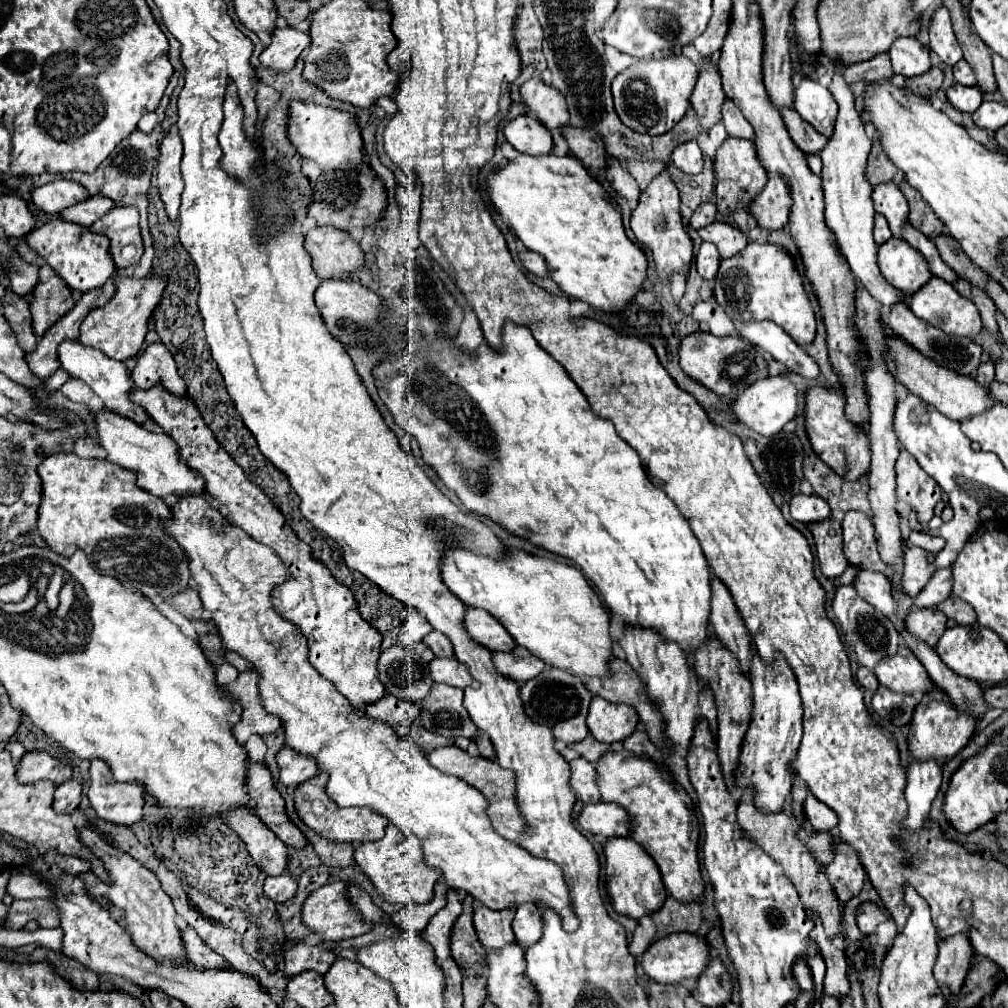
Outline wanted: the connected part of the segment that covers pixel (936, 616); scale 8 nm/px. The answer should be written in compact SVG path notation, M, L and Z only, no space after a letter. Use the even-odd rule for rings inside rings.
M913 609L905 619L905 629L911 637L921 639L929 647L935 647L943 631L947 629L947 617L933 609Z

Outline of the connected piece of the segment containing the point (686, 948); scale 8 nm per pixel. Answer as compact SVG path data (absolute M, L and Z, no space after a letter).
M671 933L667 937L661 937L653 941L643 955L637 957L637 963L641 965L643 973L657 983L681 983L683 979L697 979L703 973L703 967L707 965L709 951L707 943L699 939L693 933Z

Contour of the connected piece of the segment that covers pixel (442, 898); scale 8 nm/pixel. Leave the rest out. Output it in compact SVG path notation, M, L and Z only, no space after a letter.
M437 883L435 885L435 897L429 901L429 903L425 903L425 905L411 905L409 909L407 909L407 913L409 913L409 917L405 917L405 909L401 909L393 919L395 919L395 923L399 925L399 927L403 927L405 931L411 931L411 933L421 933L423 929L425 929L425 923L437 913L437 911L441 911L443 907L445 907L445 903L447 903L447 891L449 891L451 887L447 887L445 883Z

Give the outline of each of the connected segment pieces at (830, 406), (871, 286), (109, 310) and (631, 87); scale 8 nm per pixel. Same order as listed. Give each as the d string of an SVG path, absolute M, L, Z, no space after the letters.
M811 387L807 391L807 435L811 439L813 451L835 469L843 479L857 481L871 469L871 439L867 431L851 423L845 415L845 395L829 387Z
M841 67L837 69L833 83L829 85L829 91L833 93L835 101L839 103L839 115L837 115L837 123L835 123L835 133L829 139L827 147L821 151L825 221L827 221L827 227L835 233L839 251L847 259L855 279L861 281L863 287L867 287L867 291L871 291L871 295L875 295L875 299L879 299L883 303L883 315L887 315L887 307L891 307L891 303L899 303L899 301L905 303L907 297L899 295L899 291L895 291L881 277L879 267L877 267L877 245L873 241L873 217L875 217L875 209L873 209L873 201L871 201L873 189L869 187L867 179L863 177L863 167L867 165L871 141L865 133L861 115L855 111L853 93L851 93L849 85L845 83L845 79L841 77Z
M115 275L117 293L111 303L101 309L91 309L81 323L79 341L88 347L103 351L107 357L115 361L127 361L137 355L143 345L147 333L147 321L153 313L153 307L161 301L161 293L165 287L165 279L157 275L149 275L147 279L121 279Z
M683 55L639 59L613 79L613 99L619 119L635 133L663 135L683 119L691 107L691 91L697 83L697 65Z

